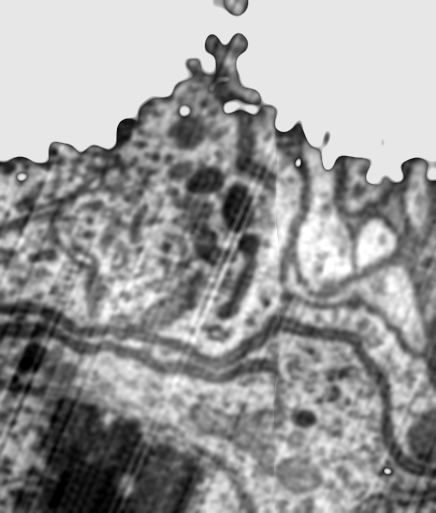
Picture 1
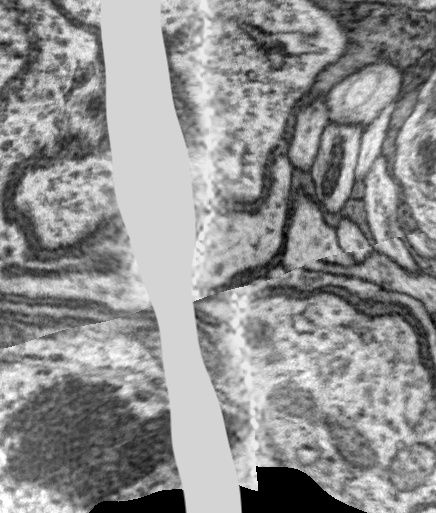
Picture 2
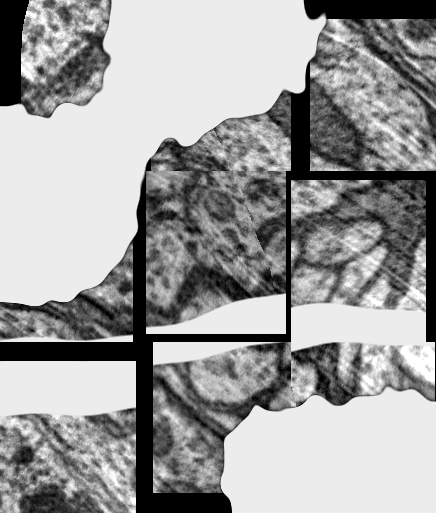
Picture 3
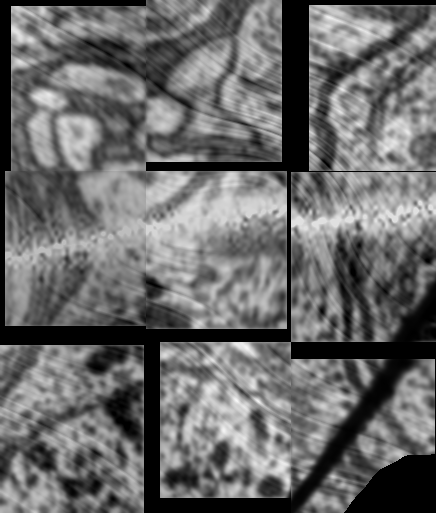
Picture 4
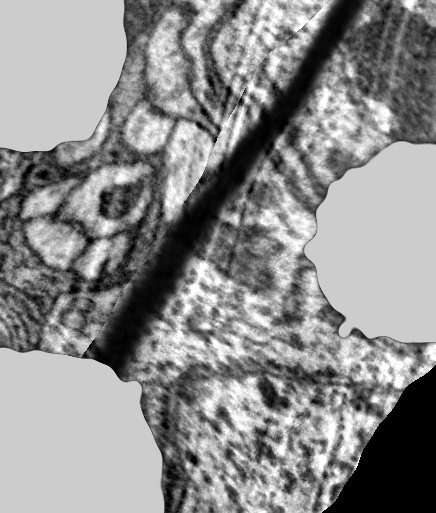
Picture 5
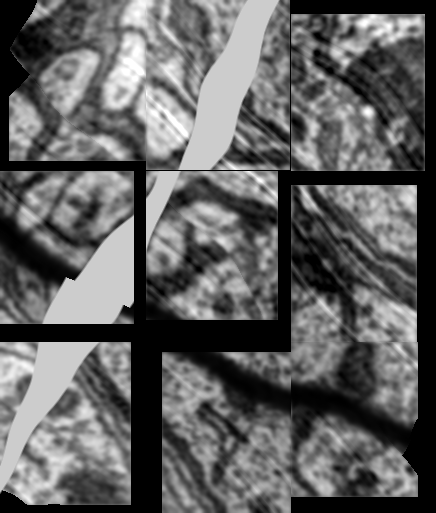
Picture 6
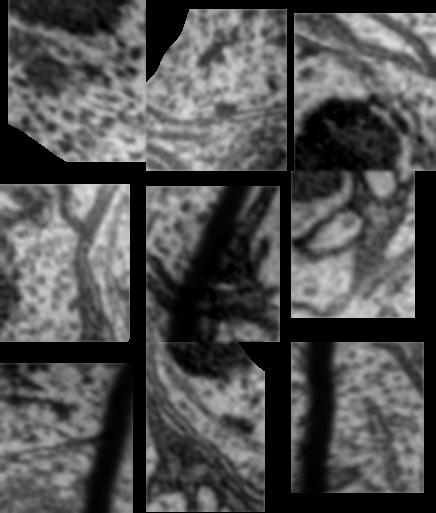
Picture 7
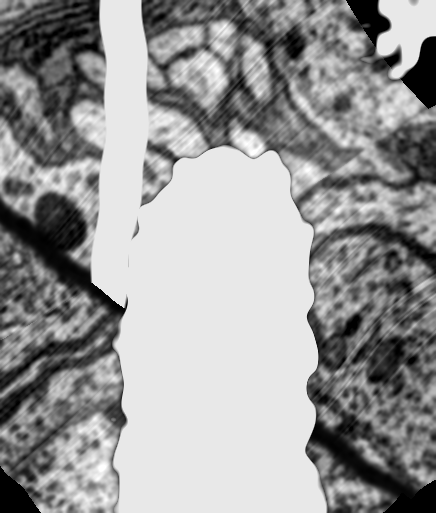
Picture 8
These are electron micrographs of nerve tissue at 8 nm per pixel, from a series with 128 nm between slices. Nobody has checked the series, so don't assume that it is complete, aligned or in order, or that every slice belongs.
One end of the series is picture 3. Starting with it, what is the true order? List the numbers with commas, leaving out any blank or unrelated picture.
3, 6, 2, 5, 1, 8, 4, 7

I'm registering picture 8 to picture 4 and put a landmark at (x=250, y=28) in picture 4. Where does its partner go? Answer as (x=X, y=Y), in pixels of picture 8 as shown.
(x=414, y=169)

